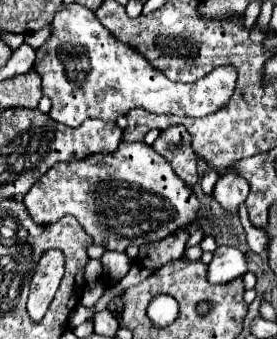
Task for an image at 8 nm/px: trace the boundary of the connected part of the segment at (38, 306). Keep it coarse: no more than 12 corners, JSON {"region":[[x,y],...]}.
{"region":[[58,250],[40,258],[26,304],[34,322],[44,318],[62,276]]}

